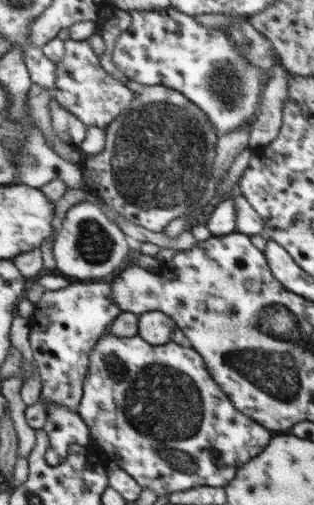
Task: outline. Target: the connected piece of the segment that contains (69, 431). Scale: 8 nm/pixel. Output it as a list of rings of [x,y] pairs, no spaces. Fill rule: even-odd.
[[[44,403],[44,406],[48,407],[46,424],[43,427],[50,441],[50,447],[46,448],[46,454],[44,454],[48,465],[54,466],[64,461],[71,443],[91,445],[88,426],[77,411],[68,410],[54,403]]]

